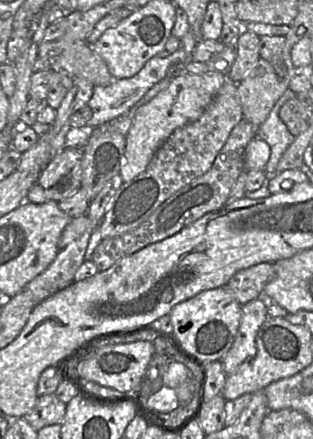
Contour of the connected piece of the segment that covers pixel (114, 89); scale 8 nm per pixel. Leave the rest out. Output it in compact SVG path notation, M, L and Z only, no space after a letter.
M180 44L180 47L174 53L165 58L159 56L150 58L142 69L130 78L115 79L107 86L94 86L92 96L87 103L87 106L91 108L92 116L86 126L96 127L126 113L156 83L165 77L173 79L184 73L185 64L183 62L186 61L185 54L186 51Z

